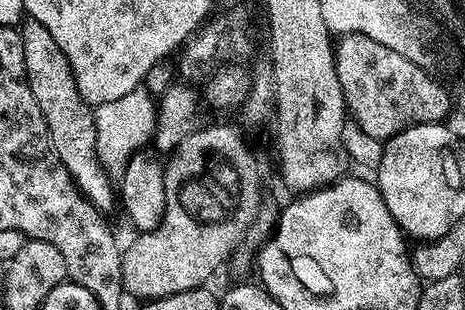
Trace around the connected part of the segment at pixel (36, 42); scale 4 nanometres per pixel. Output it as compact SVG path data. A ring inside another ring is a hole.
M27 18L21 24L20 34L24 45L26 80L32 89L32 97L36 97L36 105L40 105L40 113L44 113L50 151L61 161L64 169L68 169L72 181L82 190L82 196L96 210L109 213L116 207L116 187L98 160L95 108L86 103L84 97L80 97L72 65L68 65L68 57L64 57L64 52L60 50L60 45L56 45L52 33L48 33L40 21Z

